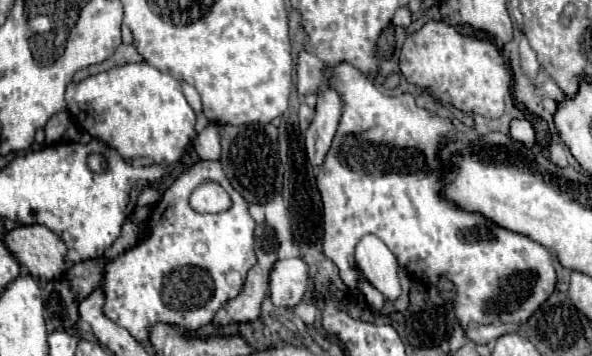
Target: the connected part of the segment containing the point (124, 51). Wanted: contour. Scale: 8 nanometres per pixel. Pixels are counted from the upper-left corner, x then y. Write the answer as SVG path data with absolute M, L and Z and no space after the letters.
M121 44L121 46L115 50L113 56L109 56L105 62L93 66L91 72L95 74L95 72L109 70L109 68L113 68L113 66L121 66L121 64L127 64L127 62L141 62L141 60L143 60L143 58L137 54L137 50L135 50L133 44Z

